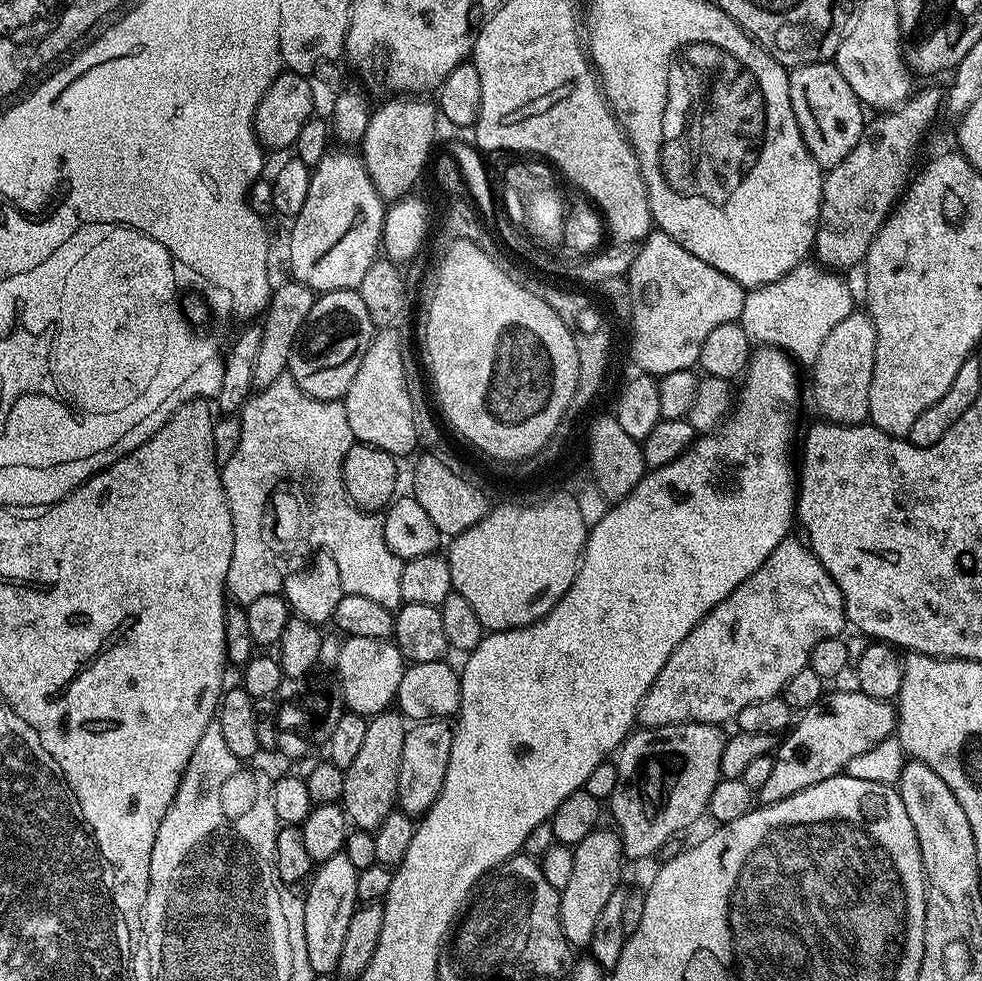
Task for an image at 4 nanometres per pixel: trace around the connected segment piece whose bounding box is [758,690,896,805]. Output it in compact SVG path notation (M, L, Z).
M859 690L851 691L829 691L821 696L817 704L799 713L798 719L781 739L785 740L781 744L779 741L775 749L772 756L774 771L770 773L767 782L758 789L758 800L761 805L782 802L782 798L790 798L810 786L818 786L818 782L826 782L826 778L841 775L847 769L850 758L858 758L858 754L866 754L866 750L874 750L878 742L889 739L895 733L896 708L889 701L875 700Z

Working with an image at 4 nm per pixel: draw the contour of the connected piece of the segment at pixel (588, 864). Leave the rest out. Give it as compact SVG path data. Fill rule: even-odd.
M596 827L572 848L574 870L570 874L570 882L566 882L566 886L559 889L562 934L573 949L587 949L591 945L594 926L598 926L598 918L602 918L606 901L622 884L620 863L625 863L626 857L624 847L620 844L620 834L611 827L604 827Z

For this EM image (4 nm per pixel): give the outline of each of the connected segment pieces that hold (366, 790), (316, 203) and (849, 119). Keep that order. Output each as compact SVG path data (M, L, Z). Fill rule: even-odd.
M399 711L380 712L369 719L365 741L358 750L354 762L343 769L345 790L342 807L349 825L361 832L375 833L386 822L386 818L397 807L398 766L402 766L402 742L406 731L406 720Z
M336 146L316 164L306 203L291 221L292 233L288 236L291 275L316 294L359 289L366 270L370 270L382 248L386 201L378 194L363 159L352 152L355 151Z
M835 63L803 64L801 68L793 68L788 74L790 86L790 102L794 106L794 118L798 118L798 126L802 130L802 138L821 170L838 166L854 146L858 146L858 138L862 138L866 123L865 109L860 99L850 90L850 82L842 78Z

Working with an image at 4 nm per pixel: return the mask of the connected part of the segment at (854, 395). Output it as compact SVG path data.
M853 310L849 316L842 318L834 330L822 342L822 350L818 350L818 358L810 365L812 372L812 396L816 399L816 408L823 419L830 424L863 424L868 420L870 406L870 382L874 378L874 356L878 334L872 317L864 310Z

